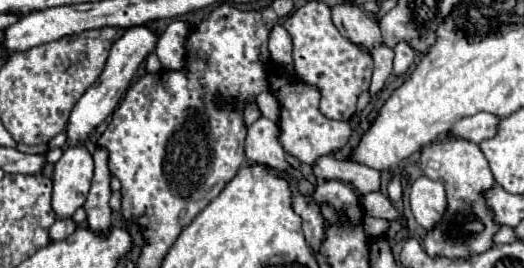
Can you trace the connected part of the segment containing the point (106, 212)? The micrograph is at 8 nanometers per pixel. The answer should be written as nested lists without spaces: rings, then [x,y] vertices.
[[[97,146],[93,158],[95,158],[95,176],[83,208],[87,210],[87,222],[93,230],[109,230],[111,228],[109,154],[103,146]]]

